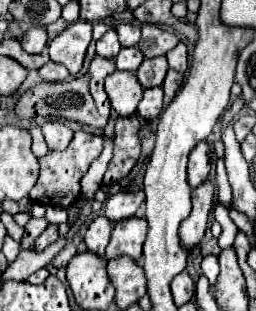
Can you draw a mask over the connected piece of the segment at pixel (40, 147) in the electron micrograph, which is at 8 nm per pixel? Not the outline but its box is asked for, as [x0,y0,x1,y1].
[31,127,49,157]

